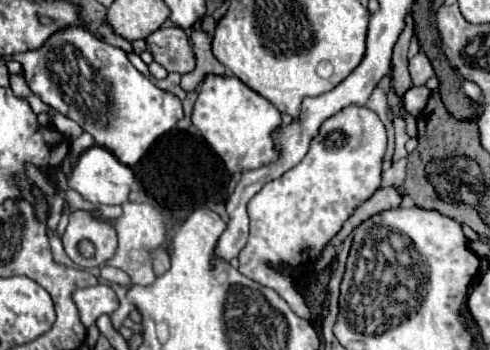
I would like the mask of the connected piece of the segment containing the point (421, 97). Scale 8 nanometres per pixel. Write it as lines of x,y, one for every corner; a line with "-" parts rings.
411,86
405,94
403,94
403,104
405,104
405,110
411,114
411,116
417,116
429,102
431,98
431,90
427,86

